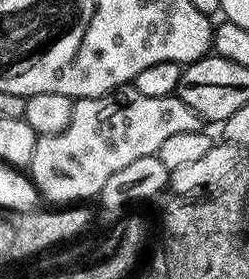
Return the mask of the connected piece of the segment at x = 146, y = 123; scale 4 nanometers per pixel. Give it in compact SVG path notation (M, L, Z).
M123 89L118 93L112 93L109 95L98 95L97 97L89 97L88 99L74 100L72 105L72 116L69 117L69 123L65 125L60 132L53 133L52 135L40 135L37 141L37 149L33 149L33 161L29 168L29 178L32 183L35 184L40 196L44 200L47 199L48 204L51 205L75 205L80 201L87 201L83 199L91 199L100 194L105 185L105 181L109 181L109 177L113 177L113 173L119 172L121 169L125 169L125 165L130 165L133 161L137 161L141 157L149 157L150 155L158 155L159 150L163 142L168 137L173 137L173 133L193 133L200 130L201 120L197 113L193 113L193 109L189 109L189 105L185 105L185 101L181 101L178 94L166 95L165 97L145 97L145 93L137 93L133 89Z

